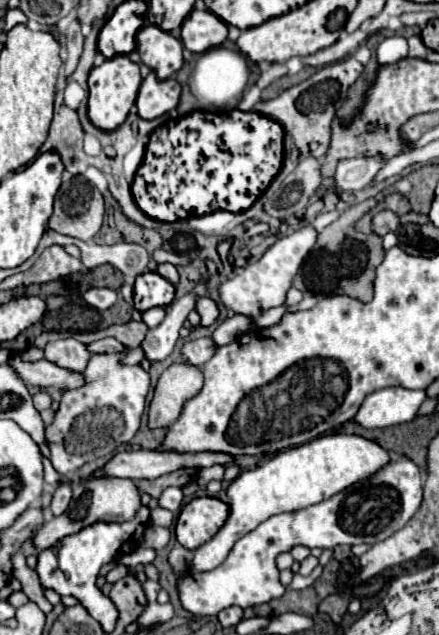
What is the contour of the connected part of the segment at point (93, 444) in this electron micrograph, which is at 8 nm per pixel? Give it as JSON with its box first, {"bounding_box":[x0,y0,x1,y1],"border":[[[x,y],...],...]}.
{"bounding_box":[45,354,149,474],"border":[[[123,354],[93,356],[85,368],[85,384],[63,392],[55,420],[45,430],[51,464],[59,474],[73,474],[83,464],[113,454],[135,436],[149,392],[149,374],[141,366],[121,366],[121,356]]]}

